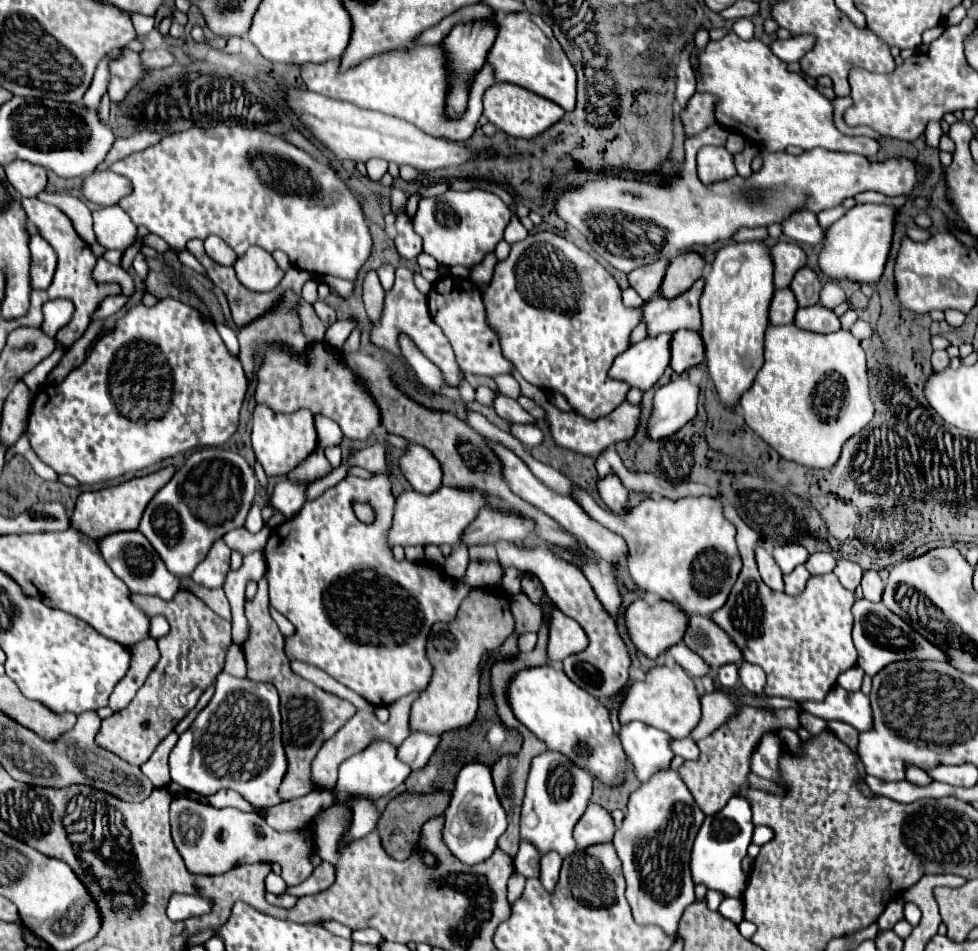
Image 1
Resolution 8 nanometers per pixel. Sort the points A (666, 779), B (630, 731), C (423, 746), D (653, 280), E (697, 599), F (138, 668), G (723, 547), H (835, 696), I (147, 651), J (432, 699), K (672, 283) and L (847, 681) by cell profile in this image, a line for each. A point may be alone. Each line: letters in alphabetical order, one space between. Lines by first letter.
A
B
C
D
E G
F I
H
J
K
L

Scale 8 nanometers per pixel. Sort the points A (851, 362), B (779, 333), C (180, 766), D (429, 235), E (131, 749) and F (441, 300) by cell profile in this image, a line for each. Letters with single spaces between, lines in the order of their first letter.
A B
C
D
E
F

